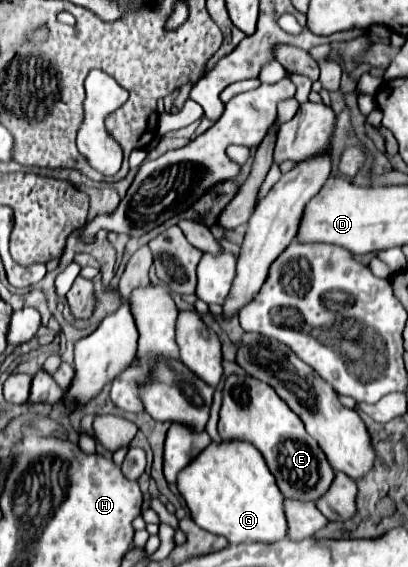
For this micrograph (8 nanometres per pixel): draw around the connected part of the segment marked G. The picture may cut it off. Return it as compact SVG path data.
M245 441L211 443L187 469L179 473L177 487L189 507L193 521L215 535L223 535L229 545L239 543L275 543L287 539L287 517L283 509L283 493L275 485L275 477L267 473L263 457Z

